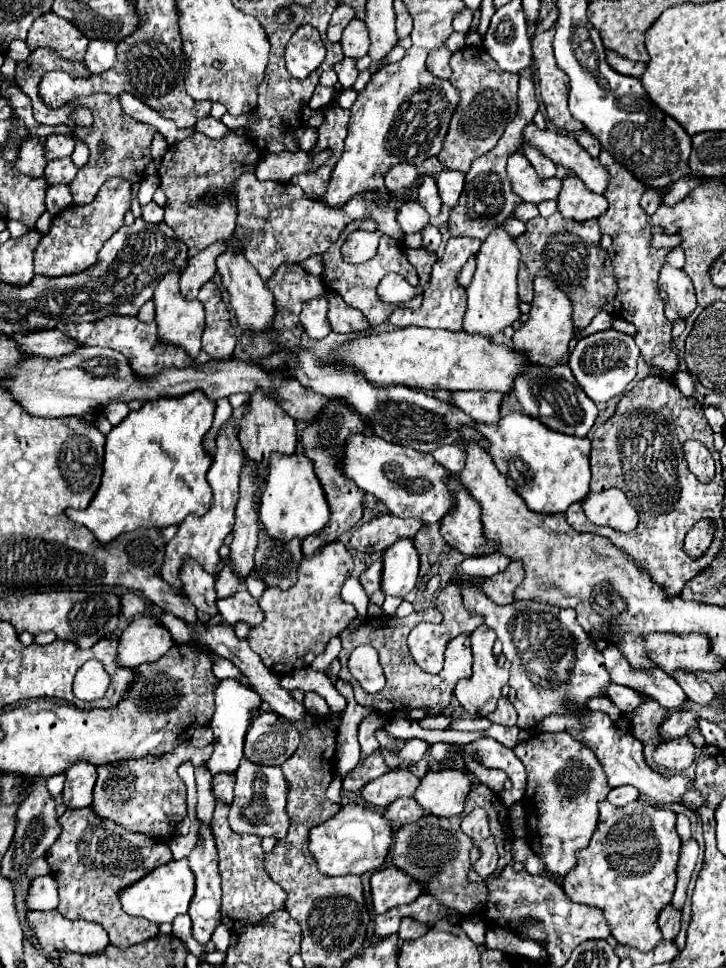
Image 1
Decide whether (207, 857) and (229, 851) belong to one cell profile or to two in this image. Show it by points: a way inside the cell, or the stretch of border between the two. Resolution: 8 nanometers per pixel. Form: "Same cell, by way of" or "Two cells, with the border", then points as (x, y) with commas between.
Two cells, with the border (210, 824), (219, 855), (219, 872), (223, 891), (221, 898), (223, 924)

